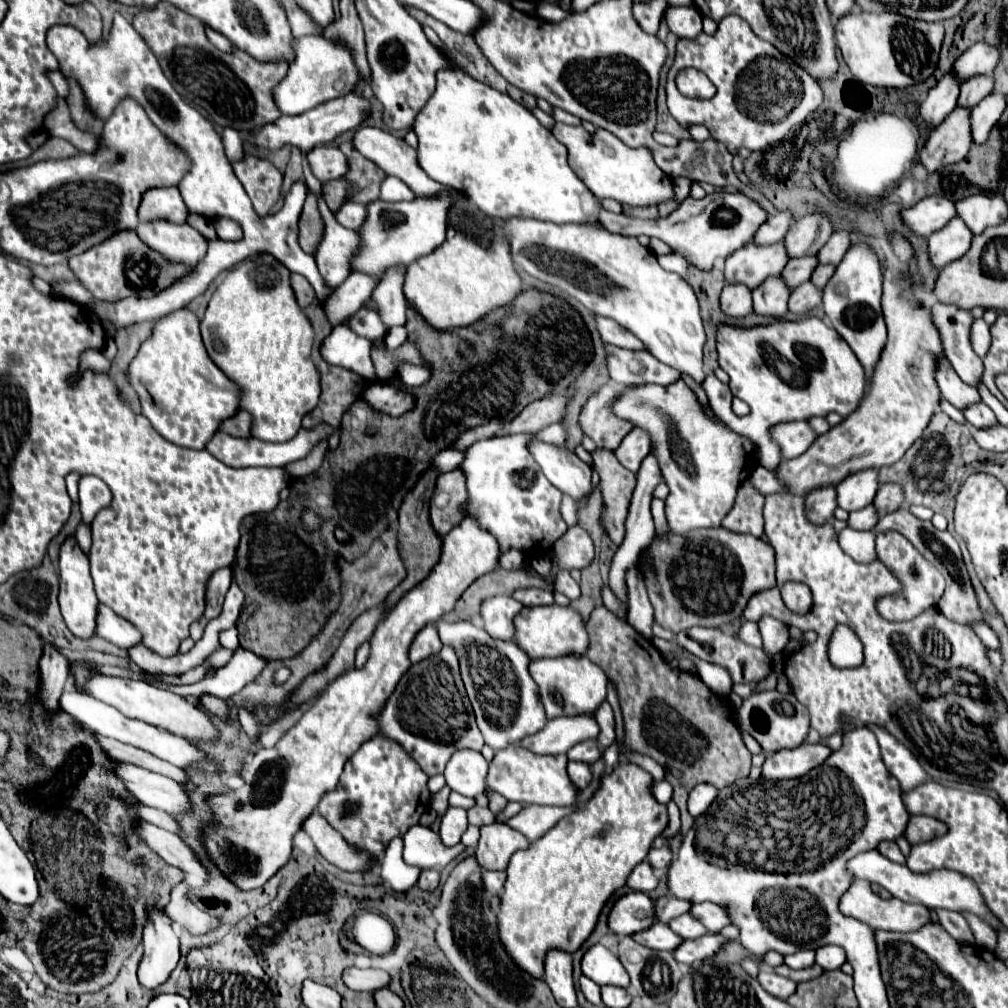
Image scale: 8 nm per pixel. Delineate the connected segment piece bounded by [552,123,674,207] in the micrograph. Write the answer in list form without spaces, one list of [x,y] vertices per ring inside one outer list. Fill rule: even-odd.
[[[556,123],[552,127],[552,135],[566,145],[572,171],[598,199],[610,197],[630,207],[650,207],[674,199],[674,181],[654,163],[650,149],[632,149],[610,131],[606,133],[606,129],[596,129],[594,133],[588,133],[582,125],[574,127]]]

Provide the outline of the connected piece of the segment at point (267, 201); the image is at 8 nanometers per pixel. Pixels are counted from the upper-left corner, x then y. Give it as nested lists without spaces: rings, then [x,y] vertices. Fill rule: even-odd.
[[[244,153],[240,161],[230,163],[238,181],[244,185],[254,211],[258,215],[268,215],[270,207],[280,197],[282,173],[268,159]]]

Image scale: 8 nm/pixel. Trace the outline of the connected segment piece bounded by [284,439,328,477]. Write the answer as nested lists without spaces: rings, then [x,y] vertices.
[[[326,439],[324,441],[318,441],[314,445],[314,449],[304,459],[300,459],[300,461],[296,461],[292,465],[286,465],[284,469],[292,477],[306,477],[306,475],[314,473],[322,465],[322,459],[324,459],[326,451],[328,451],[328,441]]]

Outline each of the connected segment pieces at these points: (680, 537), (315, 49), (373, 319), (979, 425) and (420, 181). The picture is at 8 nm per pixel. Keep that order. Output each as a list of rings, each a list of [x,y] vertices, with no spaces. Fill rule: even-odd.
[[[722,527],[656,535],[648,553],[640,555],[638,567],[654,607],[654,621],[672,633],[696,625],[724,627],[734,623],[754,593],[776,585],[774,549],[770,549],[770,543],[750,535],[736,535]]]
[[[322,35],[300,37],[294,39],[294,49],[296,49],[296,61],[294,65],[290,65],[288,75],[282,79],[282,83],[274,89],[274,99],[278,101],[282,115],[306,113],[324,101],[346,95],[348,83],[350,91],[354,91],[362,81],[362,75],[354,63],[350,49],[342,41],[326,39]]]
[[[362,307],[356,311],[358,313],[358,321],[354,321],[354,325],[350,325],[350,329],[362,337],[370,337],[372,341],[382,341],[388,327],[382,323],[382,319],[378,317],[378,313]]]
[[[978,403],[978,405],[972,405],[970,409],[964,411],[964,417],[968,419],[968,423],[972,423],[976,429],[988,429],[988,427],[996,427],[998,425],[998,419],[996,415],[992,413],[992,409],[984,403]]]
[[[360,127],[354,133],[354,147],[370,161],[374,161],[380,169],[384,169],[388,175],[396,175],[402,181],[406,181],[406,185],[410,185],[410,189],[416,195],[438,195],[444,187],[440,187],[438,183],[430,181],[430,177],[426,177],[426,173],[422,173],[422,169],[418,169],[418,161],[416,161],[416,149],[412,149],[404,139],[398,139],[394,135],[390,135],[384,129],[378,127]]]

